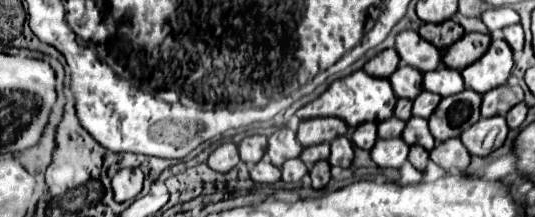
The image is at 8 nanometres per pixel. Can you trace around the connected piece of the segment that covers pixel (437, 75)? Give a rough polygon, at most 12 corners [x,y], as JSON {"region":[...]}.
{"region":[[439,66],[423,74],[423,88],[451,96],[465,88],[459,70]]}

